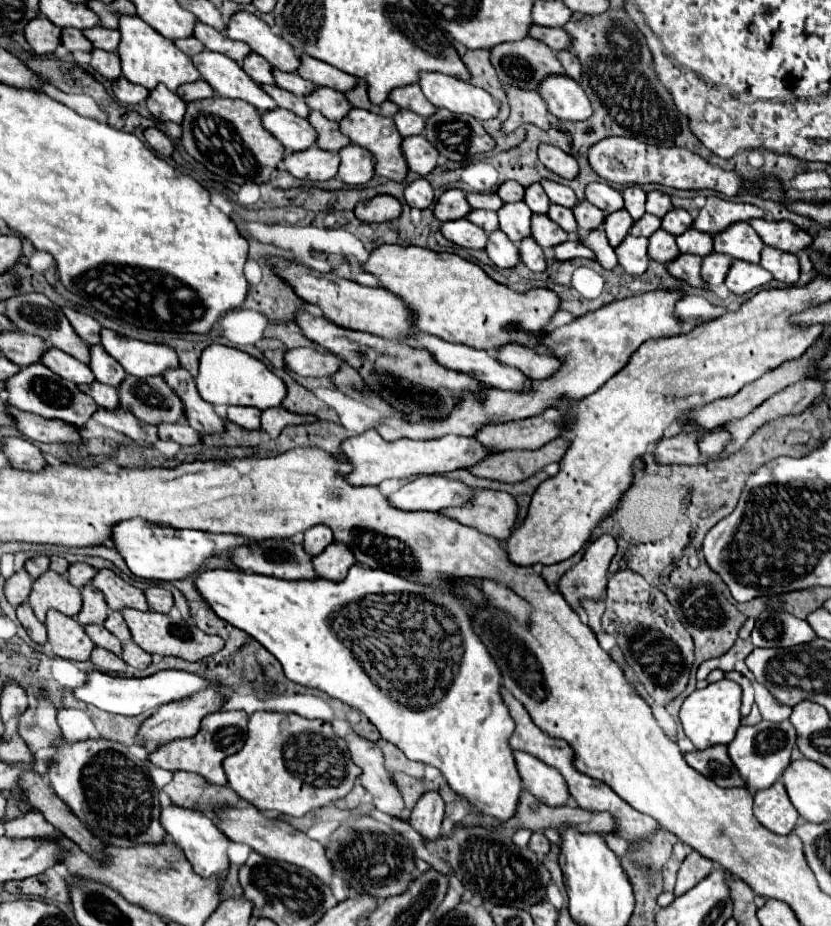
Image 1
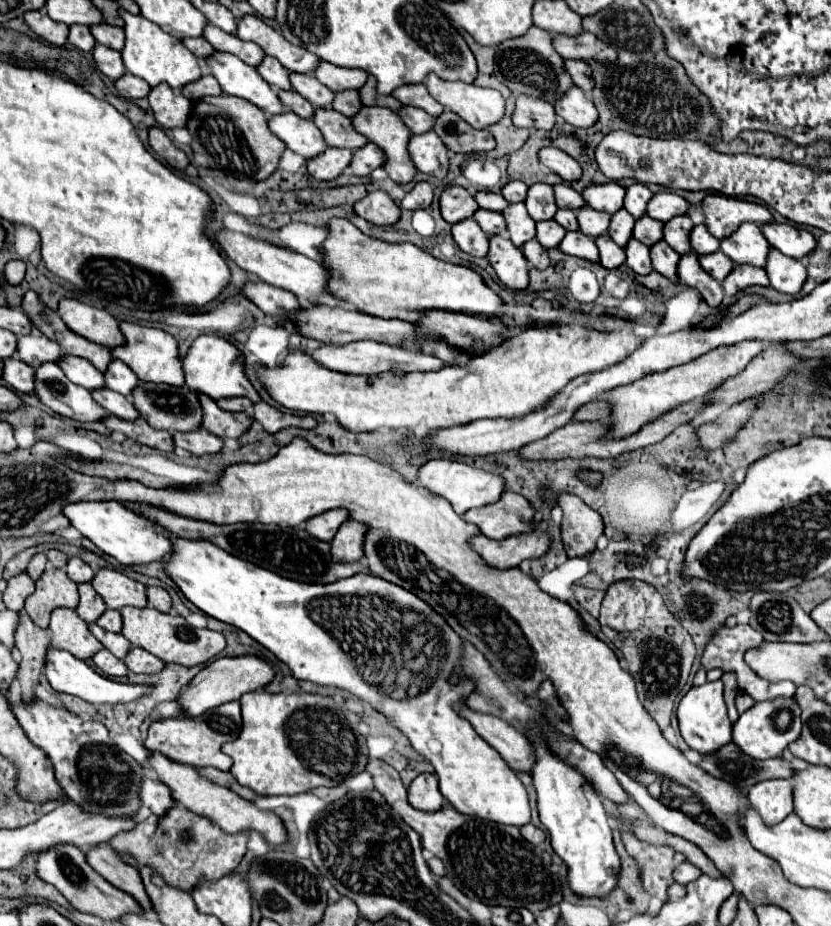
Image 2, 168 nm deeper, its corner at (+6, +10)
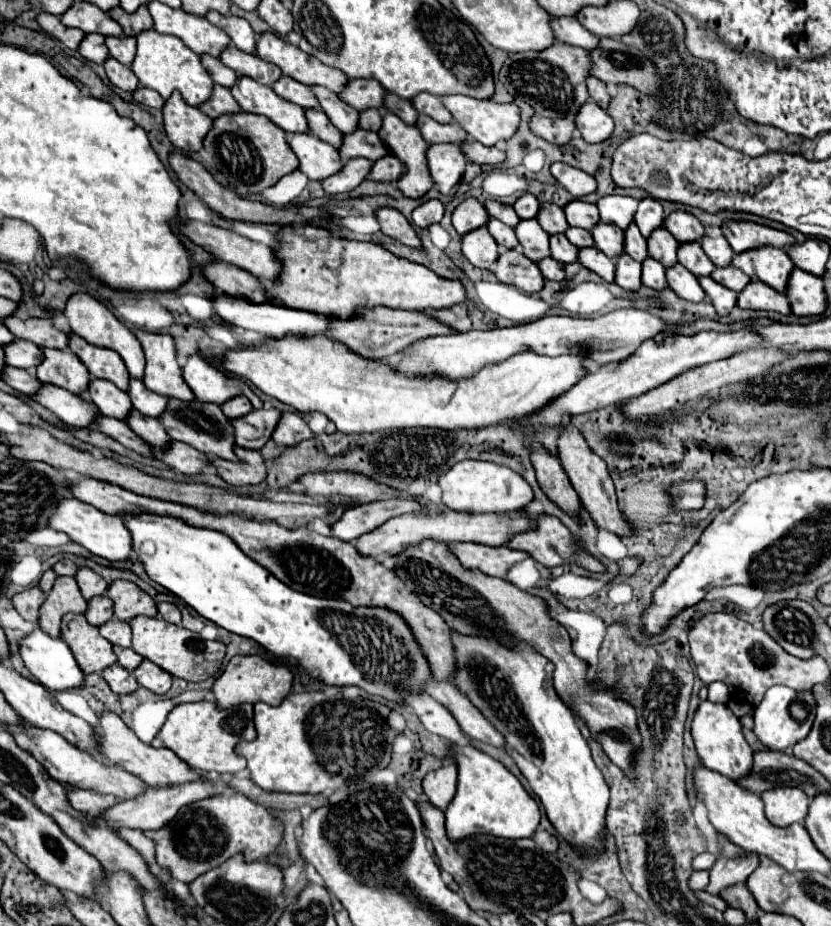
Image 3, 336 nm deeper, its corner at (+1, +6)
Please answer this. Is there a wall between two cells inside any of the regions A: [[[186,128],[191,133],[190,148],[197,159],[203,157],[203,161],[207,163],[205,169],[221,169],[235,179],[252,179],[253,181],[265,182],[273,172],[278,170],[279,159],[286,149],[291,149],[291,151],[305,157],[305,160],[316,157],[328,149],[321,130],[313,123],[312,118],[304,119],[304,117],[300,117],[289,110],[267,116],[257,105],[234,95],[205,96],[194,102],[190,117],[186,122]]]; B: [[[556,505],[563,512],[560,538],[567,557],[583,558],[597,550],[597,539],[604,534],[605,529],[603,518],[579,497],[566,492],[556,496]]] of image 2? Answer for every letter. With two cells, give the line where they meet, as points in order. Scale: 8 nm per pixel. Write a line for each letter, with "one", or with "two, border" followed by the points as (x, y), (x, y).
A: two, border (267, 116), (268, 129), (286, 148)
B: one

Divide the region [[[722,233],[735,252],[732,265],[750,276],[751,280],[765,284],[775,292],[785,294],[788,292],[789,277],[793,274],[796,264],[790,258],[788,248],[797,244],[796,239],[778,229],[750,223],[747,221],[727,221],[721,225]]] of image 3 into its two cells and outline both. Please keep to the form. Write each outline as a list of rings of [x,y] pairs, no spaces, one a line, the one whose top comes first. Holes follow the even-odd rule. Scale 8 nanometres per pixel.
[[[730,220],[724,222],[721,228],[735,254],[761,248],[788,250],[797,244],[796,239],[789,233],[758,223]]]
[[[761,248],[735,254],[732,265],[750,276],[751,280],[765,284],[775,292],[788,292],[789,277],[796,264],[783,249]]]

